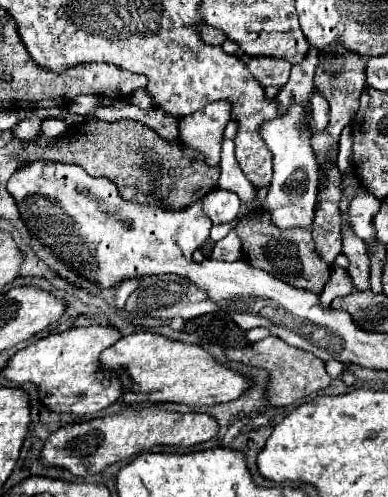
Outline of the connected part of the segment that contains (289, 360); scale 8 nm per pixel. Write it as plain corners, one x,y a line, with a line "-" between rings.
268,336
268,338
258,341
256,344
248,344
242,350
230,348
226,352
226,356
228,356
230,362
244,362
244,364
250,364
250,366
262,366
262,368
270,370
272,382
268,386
266,396
268,396
272,406
288,406
288,404
308,396
312,392
324,390
332,382
332,378
326,374
324,362
320,358
316,358
314,354
306,352
306,350
286,344
278,336

